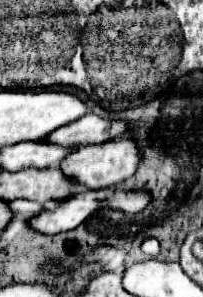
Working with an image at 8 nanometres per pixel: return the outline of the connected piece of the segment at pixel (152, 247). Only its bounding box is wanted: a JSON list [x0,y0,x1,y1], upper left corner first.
[140,238,160,258]

